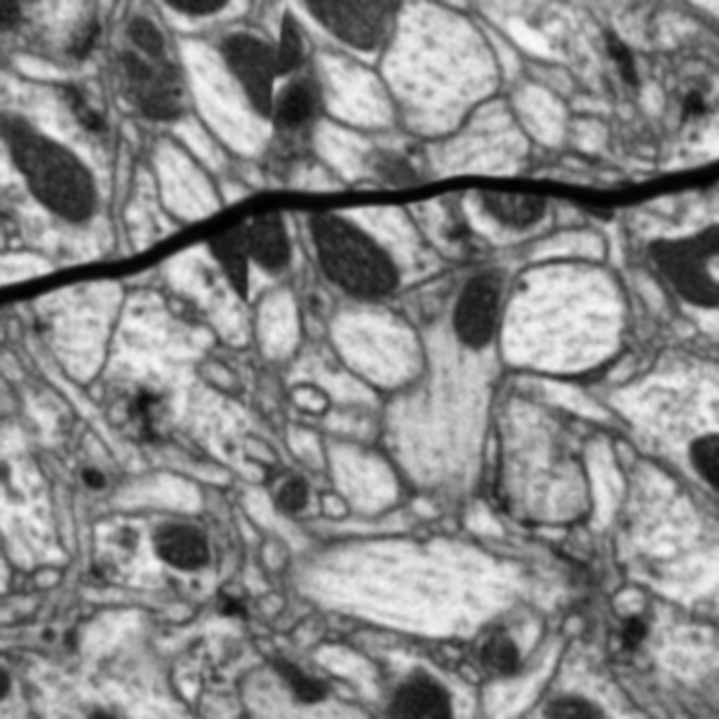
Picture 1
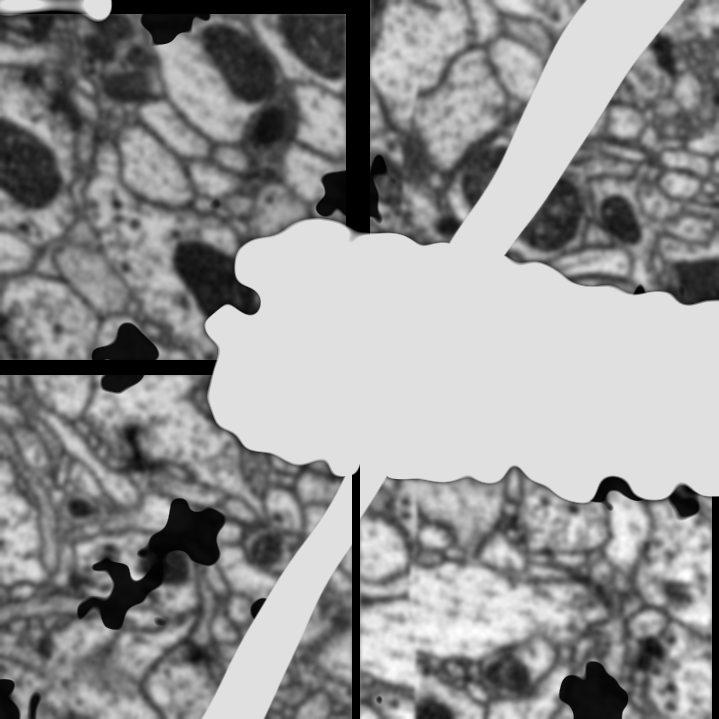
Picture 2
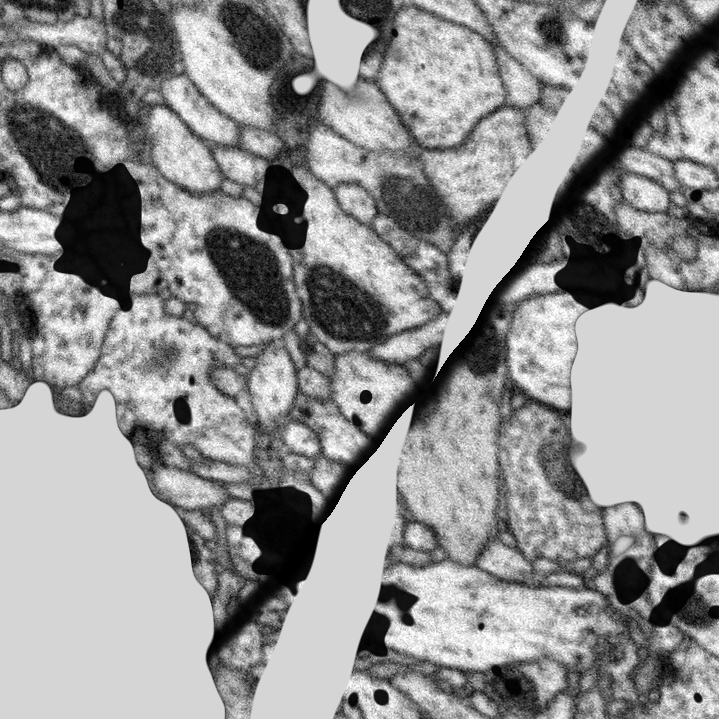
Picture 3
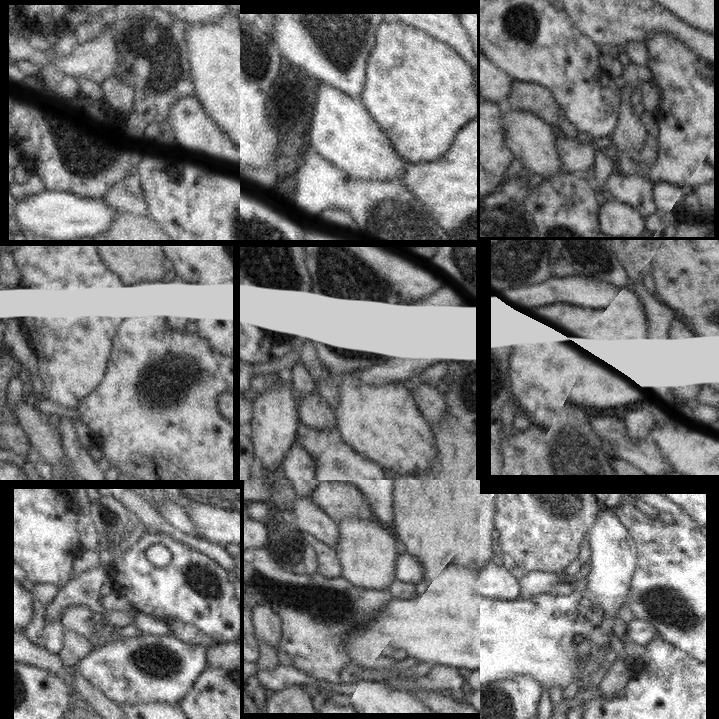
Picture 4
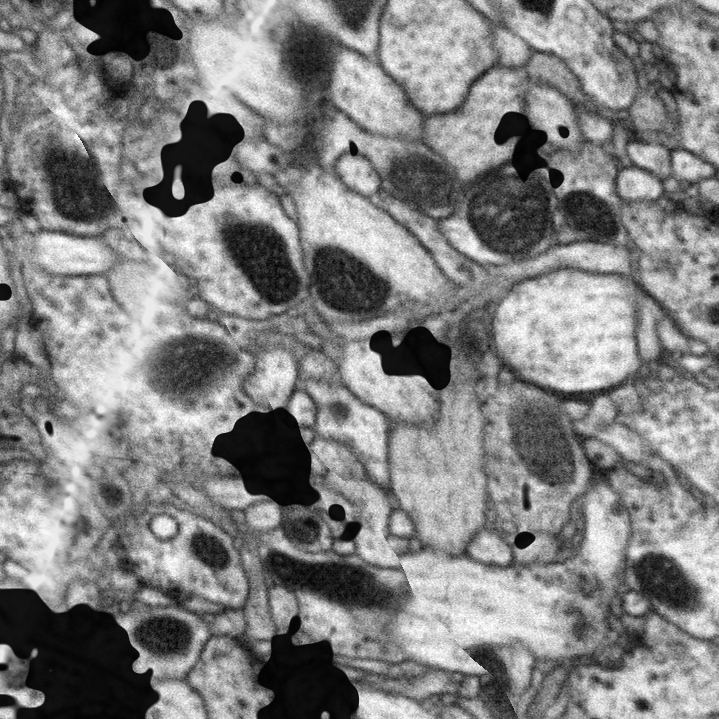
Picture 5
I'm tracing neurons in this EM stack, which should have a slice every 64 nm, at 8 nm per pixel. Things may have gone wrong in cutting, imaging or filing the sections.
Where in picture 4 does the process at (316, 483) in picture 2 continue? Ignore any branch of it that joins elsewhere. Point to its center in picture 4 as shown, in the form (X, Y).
(339, 500)

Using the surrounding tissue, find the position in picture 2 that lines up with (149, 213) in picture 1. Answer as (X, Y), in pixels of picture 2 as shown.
(109, 189)

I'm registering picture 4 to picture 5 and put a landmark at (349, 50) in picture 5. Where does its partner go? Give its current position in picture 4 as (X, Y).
(335, 91)

